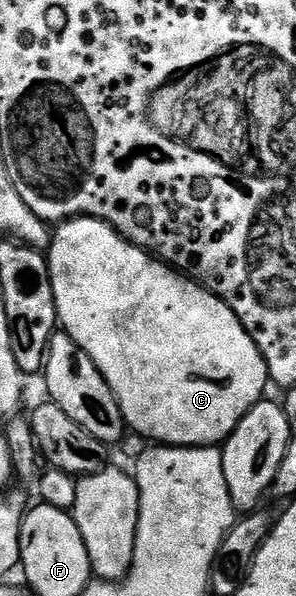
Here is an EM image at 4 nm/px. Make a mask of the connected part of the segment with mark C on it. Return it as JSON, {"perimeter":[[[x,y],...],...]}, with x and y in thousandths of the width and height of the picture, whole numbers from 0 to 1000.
{"perimeter":[[[253,364],[206,372],[179,386],[162,436],[169,440],[169,473],[206,550],[277,584],[284,596],[297,596],[297,602],[324,609],[338,629],[365,643],[365,649],[385,659],[385,668],[399,671],[399,681],[429,715],[449,725],[456,720],[473,732],[497,733],[497,742],[537,747],[693,743],[726,750],[747,748],[780,723],[811,710],[811,703],[824,703],[824,696],[838,696],[851,681],[872,678],[878,668],[895,661],[885,658],[895,656],[912,639],[899,611],[851,562],[831,559],[831,550],[818,547],[811,535],[797,535],[787,522],[726,492],[703,490],[666,471],[632,465],[622,458],[605,458],[557,438],[507,430],[446,406],[422,404],[358,371],[341,371],[334,364]]]}

